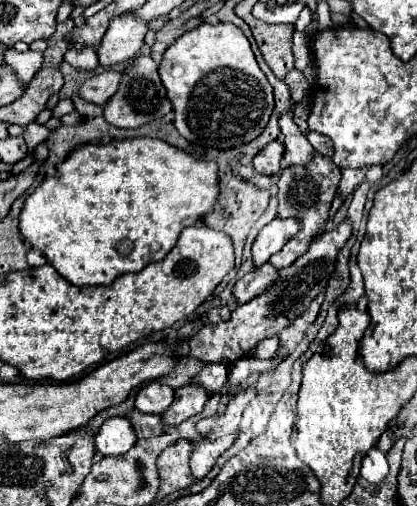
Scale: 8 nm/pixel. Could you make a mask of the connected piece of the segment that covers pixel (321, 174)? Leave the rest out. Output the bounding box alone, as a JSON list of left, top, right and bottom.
[270,131,340,269]

